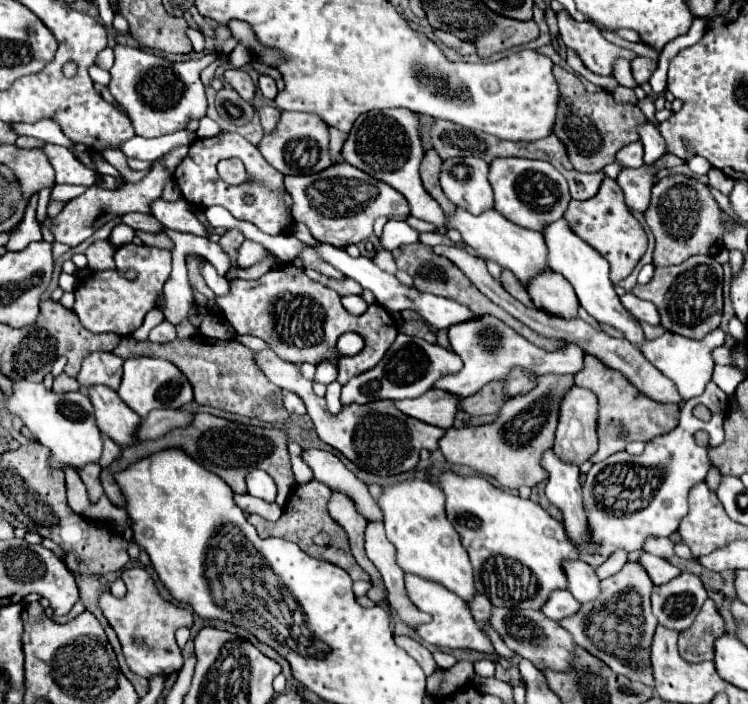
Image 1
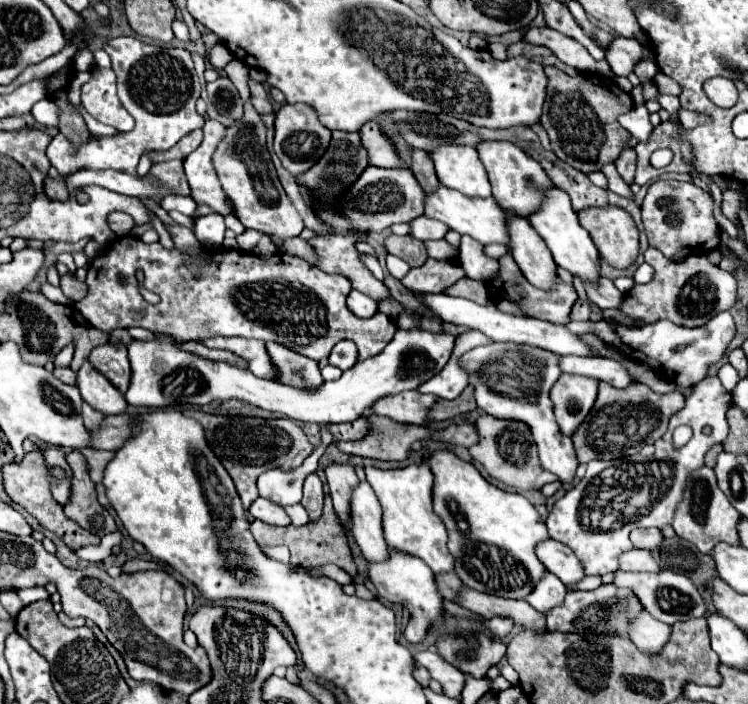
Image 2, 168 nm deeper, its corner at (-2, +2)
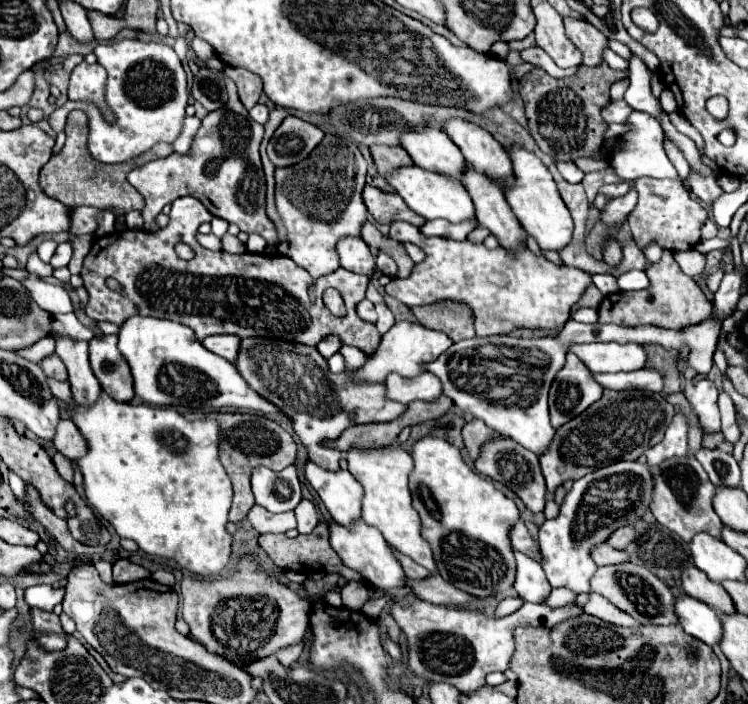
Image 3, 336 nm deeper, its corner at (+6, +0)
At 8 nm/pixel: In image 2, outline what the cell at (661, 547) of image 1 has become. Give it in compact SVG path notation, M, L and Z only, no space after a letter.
M634 529L630 533L630 541L634 547L642 547L642 549L648 549L648 551L654 551L660 547L660 541L662 541L662 533L660 529Z

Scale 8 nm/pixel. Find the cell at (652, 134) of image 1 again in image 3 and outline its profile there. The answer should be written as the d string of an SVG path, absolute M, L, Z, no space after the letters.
M610 101L610 105L604 107L602 117L606 123L626 123L632 111L634 109L626 101Z

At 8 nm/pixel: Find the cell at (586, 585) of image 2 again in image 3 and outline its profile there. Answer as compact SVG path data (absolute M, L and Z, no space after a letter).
M558 587L558 589L552 589L552 593L548 595L546 603L550 607L560 607L560 605L568 605L576 599L576 593L572 589L566 589L566 587Z

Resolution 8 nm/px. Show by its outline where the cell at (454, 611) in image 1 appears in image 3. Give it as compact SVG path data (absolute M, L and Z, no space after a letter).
M362 519L352 525L352 529L340 527L338 523L330 521L330 543L342 563L356 573L362 575L362 581L366 581L372 587L378 589L402 589L406 585L406 575L400 567L400 561L396 559L392 547L386 543L386 539L376 531L376 527L366 525Z

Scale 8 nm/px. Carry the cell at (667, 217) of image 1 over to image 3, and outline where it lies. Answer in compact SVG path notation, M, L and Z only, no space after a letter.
M640 177L636 179L634 187L638 191L638 203L634 211L628 215L628 223L634 241L640 249L648 247L648 243L660 243L660 247L668 251L688 251L698 245L700 227L708 219L708 213L696 199L690 197L682 183L670 179Z

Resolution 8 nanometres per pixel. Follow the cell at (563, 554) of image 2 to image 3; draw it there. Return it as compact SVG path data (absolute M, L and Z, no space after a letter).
M518 521L514 527L512 527L512 533L510 533L510 539L512 539L512 547L524 555L528 555L530 559L536 559L540 561L540 549L536 547L536 541L530 537L524 521Z

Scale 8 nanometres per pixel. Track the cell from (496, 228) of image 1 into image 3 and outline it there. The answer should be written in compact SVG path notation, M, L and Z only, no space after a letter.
M414 165L414 167L398 169L392 175L384 175L384 177L394 187L394 191L406 201L406 205L428 221L430 219L446 219L450 223L462 223L468 219L476 221L476 211L472 207L472 199L468 191L464 191L464 185L444 175L438 175L438 173L432 173L432 171L426 171Z

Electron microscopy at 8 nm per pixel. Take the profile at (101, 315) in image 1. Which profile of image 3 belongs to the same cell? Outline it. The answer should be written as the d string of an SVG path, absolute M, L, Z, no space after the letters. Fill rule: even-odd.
M180 197L172 203L168 227L158 233L126 229L98 237L80 271L90 295L86 315L94 321L110 321L116 325L122 325L132 315L168 319L188 325L198 341L204 341L208 335L238 335L242 339L280 337L282 341L316 347L324 337L338 335L342 345L358 347L368 355L378 349L382 335L376 325L356 315L356 303L364 299L368 277L340 267L330 275L312 279L308 271L284 255L232 255L226 251L210 251L196 241L196 231L204 221L212 221L208 209L198 199ZM178 241L194 249L194 259L182 261L176 255L174 245ZM108 277L118 279L124 293L110 291L106 287ZM308 285L316 287L314 301L310 301L306 291ZM328 287L340 291L346 305L344 317L334 317L322 303L322 293Z

